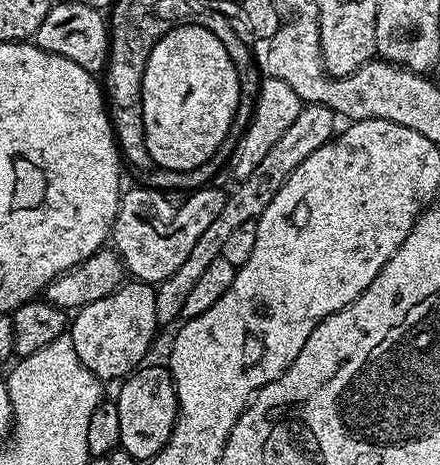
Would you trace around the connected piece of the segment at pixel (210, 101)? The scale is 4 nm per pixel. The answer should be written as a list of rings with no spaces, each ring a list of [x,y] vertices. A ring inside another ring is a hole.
[[[180,24],[162,36],[149,59],[142,76],[142,116],[146,132],[146,148],[153,163],[161,170],[198,168],[214,156],[226,132],[230,132],[240,95],[238,76],[226,48],[218,36],[210,36],[206,28],[195,24]]]

